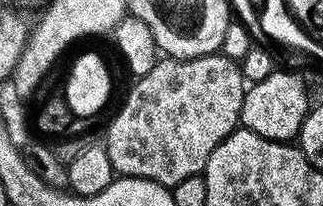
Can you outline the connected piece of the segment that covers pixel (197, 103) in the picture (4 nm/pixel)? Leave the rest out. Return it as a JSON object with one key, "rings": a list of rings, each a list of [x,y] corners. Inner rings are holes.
{"rings":[[[223,54],[201,56],[195,60],[162,58],[152,70],[148,70],[148,74],[137,77],[126,101],[119,106],[118,113],[106,128],[104,147],[115,173],[122,178],[135,176],[141,180],[151,180],[171,190],[184,182],[184,178],[205,173],[208,158],[218,141],[230,135],[240,124],[248,80],[242,77],[238,68],[239,61]]]}

